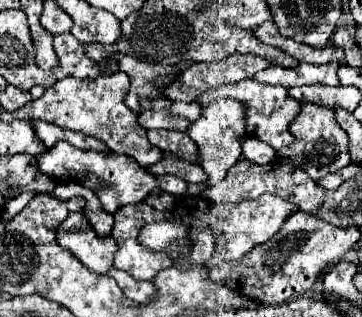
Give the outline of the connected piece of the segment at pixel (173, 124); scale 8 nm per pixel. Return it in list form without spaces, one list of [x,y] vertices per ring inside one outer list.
[[[160,97],[156,101],[144,101],[144,113],[140,115],[138,123],[144,129],[176,129],[176,131],[186,131],[188,129],[188,121],[180,119],[180,117],[168,117],[168,109],[170,109],[172,101],[168,101],[166,97]]]

